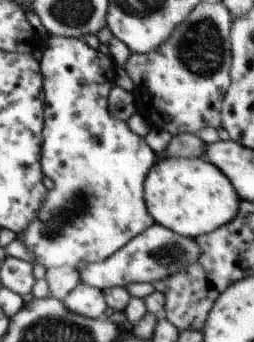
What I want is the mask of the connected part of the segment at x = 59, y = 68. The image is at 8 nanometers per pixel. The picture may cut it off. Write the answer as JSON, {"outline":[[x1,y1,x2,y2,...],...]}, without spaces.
{"outline":[[48,36,40,42,45,52,40,61,44,86,44,130,42,131,42,172,54,182,40,212,22,232,24,243,46,270,52,267,79,268,80,262,99,263,135,236,148,230,155,222,144,201,144,180,158,161,144,137,134,134,123,120,108,114,109,92,115,85,116,66,110,54,92,48,83,39]]}

